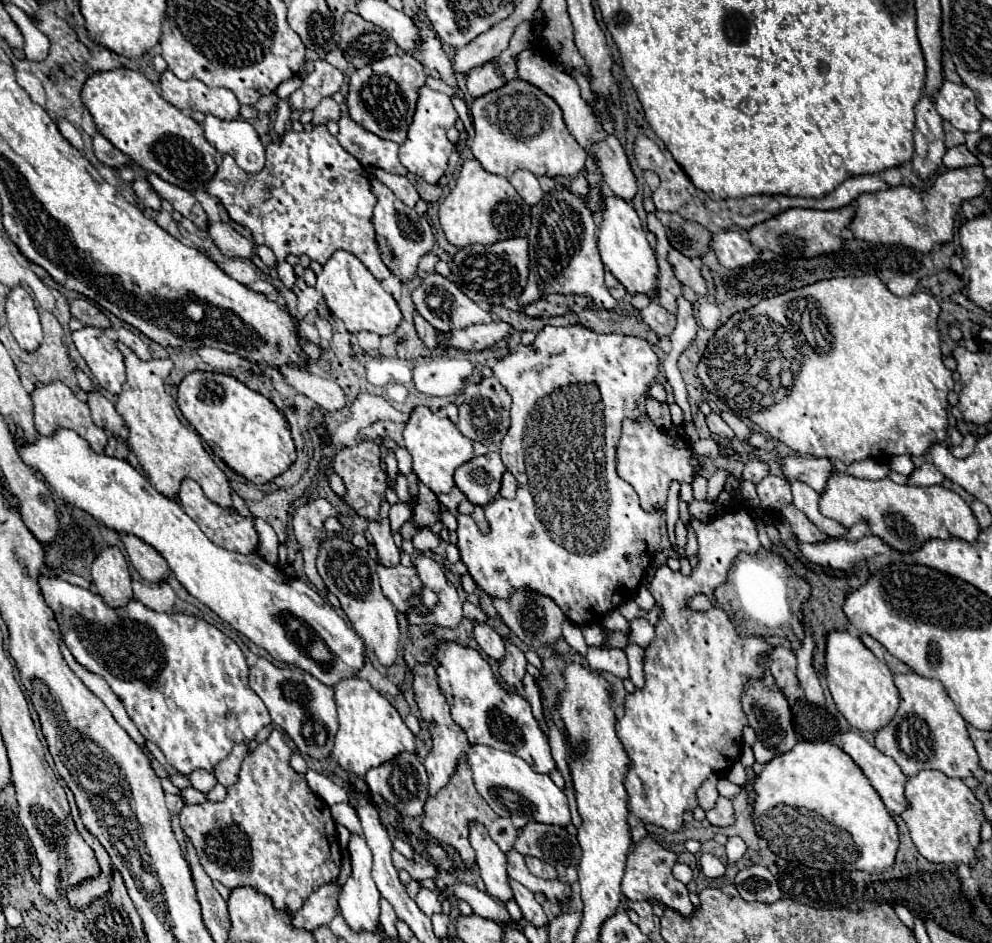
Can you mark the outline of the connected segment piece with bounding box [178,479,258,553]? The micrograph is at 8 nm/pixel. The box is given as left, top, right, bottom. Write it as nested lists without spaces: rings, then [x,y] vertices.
[[[184,479],[178,495],[178,503],[184,507],[184,511],[190,515],[190,519],[196,521],[196,525],[208,535],[208,539],[228,551],[238,551],[238,553],[254,553],[258,549],[258,535],[254,531],[252,519],[246,519],[238,515],[236,511],[226,511],[218,505],[214,505],[210,499],[204,497],[200,485],[192,479]]]

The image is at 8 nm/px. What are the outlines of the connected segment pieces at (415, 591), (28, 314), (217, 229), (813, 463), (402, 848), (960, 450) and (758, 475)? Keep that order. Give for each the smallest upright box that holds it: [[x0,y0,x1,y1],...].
[[378,567,432,615],[6,287,42,351],[208,221,252,259],[782,457,834,493],[392,837,414,860],[952,433,976,459],[742,457,770,485]]

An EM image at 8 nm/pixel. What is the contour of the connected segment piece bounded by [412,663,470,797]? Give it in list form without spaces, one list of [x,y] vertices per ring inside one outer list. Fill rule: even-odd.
[[[432,663],[418,665],[412,675],[414,675],[414,693],[416,693],[420,713],[422,713],[422,719],[428,723],[428,727],[432,731],[432,741],[434,741],[432,753],[424,759],[424,767],[426,767],[426,773],[428,773],[428,795],[434,797],[444,785],[448,785],[448,781],[450,781],[450,777],[452,777],[452,773],[456,769],[458,757],[464,755],[464,751],[470,747],[470,743],[468,743],[464,731],[450,717],[450,707],[448,707],[446,699],[438,691],[434,665]]]

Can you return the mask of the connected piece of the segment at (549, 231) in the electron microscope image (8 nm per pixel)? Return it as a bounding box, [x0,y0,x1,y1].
[518,185,616,311]

